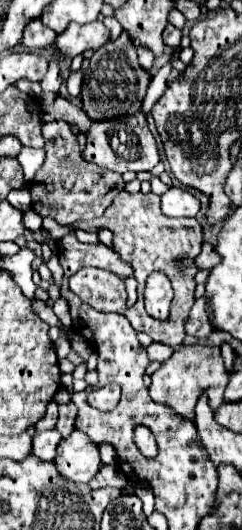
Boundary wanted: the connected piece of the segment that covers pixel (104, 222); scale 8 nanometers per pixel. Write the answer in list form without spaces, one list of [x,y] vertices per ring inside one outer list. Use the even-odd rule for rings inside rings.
[[[121,190],[113,204],[109,206],[104,214],[91,221],[79,221],[72,225],[76,230],[87,230],[89,232],[99,231],[100,229],[109,228],[115,232],[115,250],[131,262],[137,278],[138,299],[135,305],[125,311],[125,316],[131,323],[131,326],[137,332],[149,334],[155,342],[167,344],[167,346],[181,346],[185,338],[185,322],[189,318],[189,310],[195,302],[195,274],[197,274],[197,264],[195,258],[201,252],[203,244],[203,228],[197,222],[197,218],[169,218],[161,212],[161,196],[159,194],[131,194],[127,190]],[[97,219],[97,220],[96,220]],[[151,272],[165,272],[169,280],[173,282],[175,298],[171,304],[171,312],[167,320],[157,320],[147,314],[144,306],[144,290],[147,276]]]

